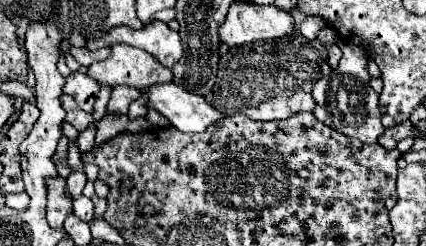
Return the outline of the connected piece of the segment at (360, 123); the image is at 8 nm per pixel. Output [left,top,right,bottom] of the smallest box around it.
[314,38,384,144]

